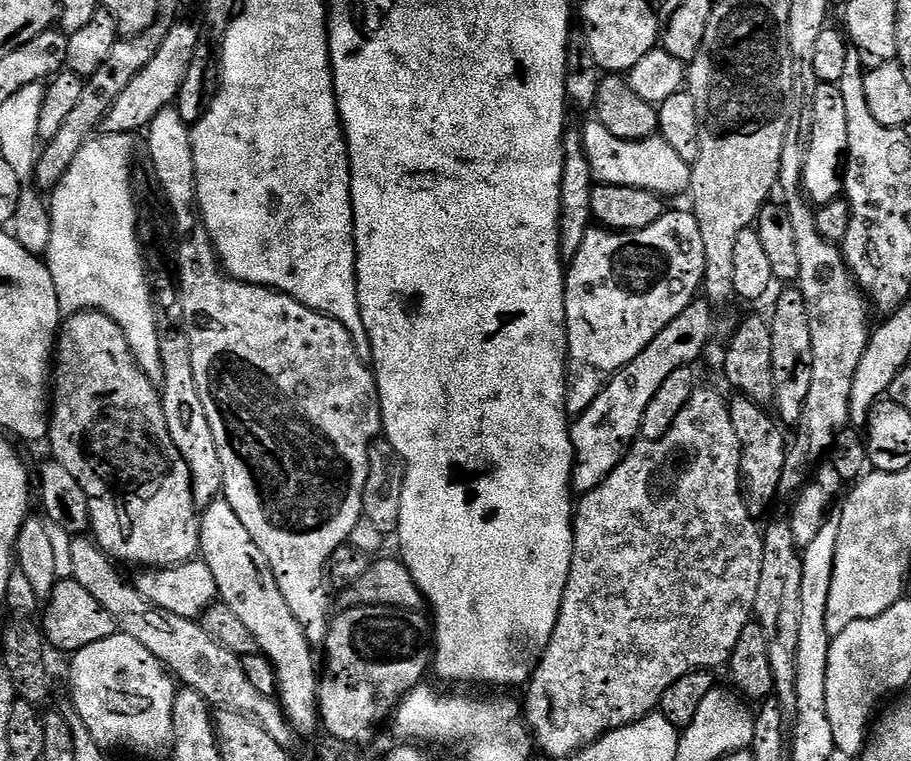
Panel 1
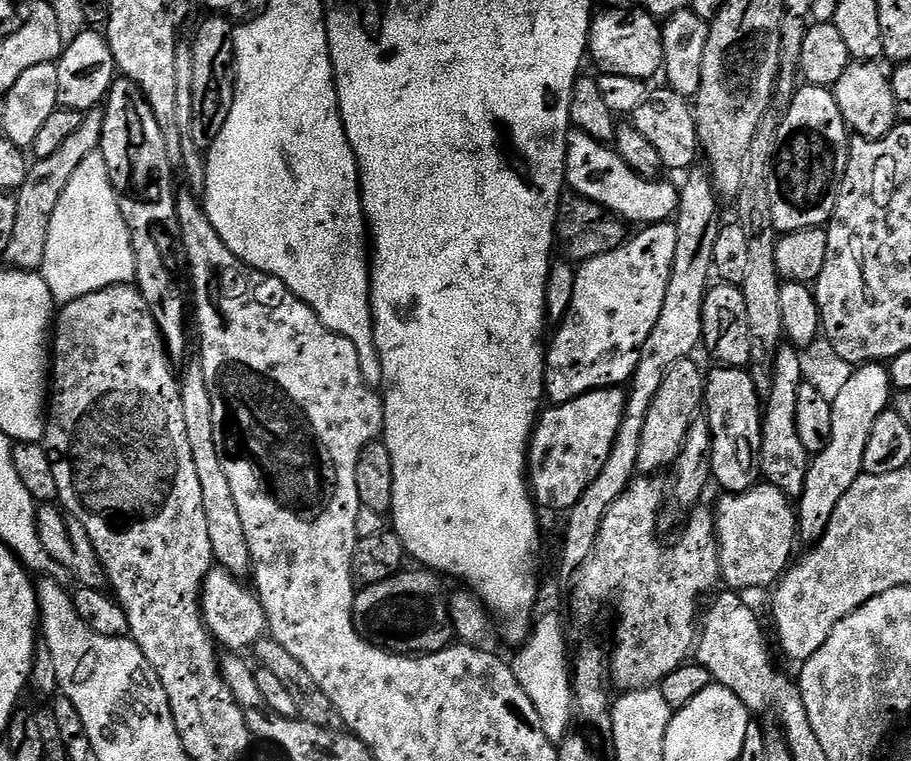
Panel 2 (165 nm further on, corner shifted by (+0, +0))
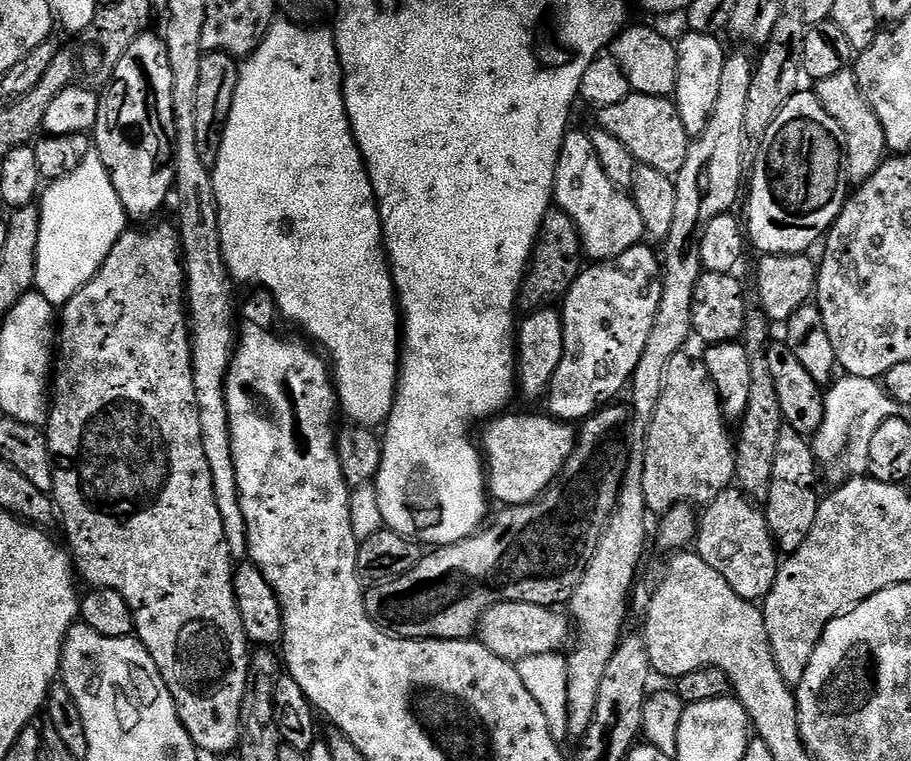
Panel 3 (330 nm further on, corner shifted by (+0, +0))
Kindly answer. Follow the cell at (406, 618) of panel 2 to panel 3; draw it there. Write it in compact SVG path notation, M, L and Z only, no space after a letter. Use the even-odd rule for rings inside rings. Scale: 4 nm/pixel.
M613 402L579 425L576 448L555 482L529 504L501 507L487 526L462 542L445 544L421 555L418 566L384 584L369 587L364 594L368 617L391 635L406 640L467 640L477 635L482 614L502 602L530 602L538 606L567 605L586 574L592 552L598 550L604 528L616 508L624 465L628 462L630 412Z

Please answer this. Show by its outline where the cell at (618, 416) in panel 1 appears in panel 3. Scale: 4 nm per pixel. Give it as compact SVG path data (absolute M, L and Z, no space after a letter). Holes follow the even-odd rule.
M501 414L485 423L482 455L486 461L486 487L504 506L529 504L547 490L576 448L577 429L555 416Z

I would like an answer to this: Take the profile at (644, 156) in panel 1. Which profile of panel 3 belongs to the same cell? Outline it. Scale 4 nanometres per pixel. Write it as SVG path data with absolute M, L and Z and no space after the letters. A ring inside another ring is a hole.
M569 130L564 133L562 150L556 163L555 207L560 208L576 223L580 232L580 243L585 257L589 261L613 260L618 254L630 250L645 239L642 214L627 191L614 186L594 154L588 132Z

